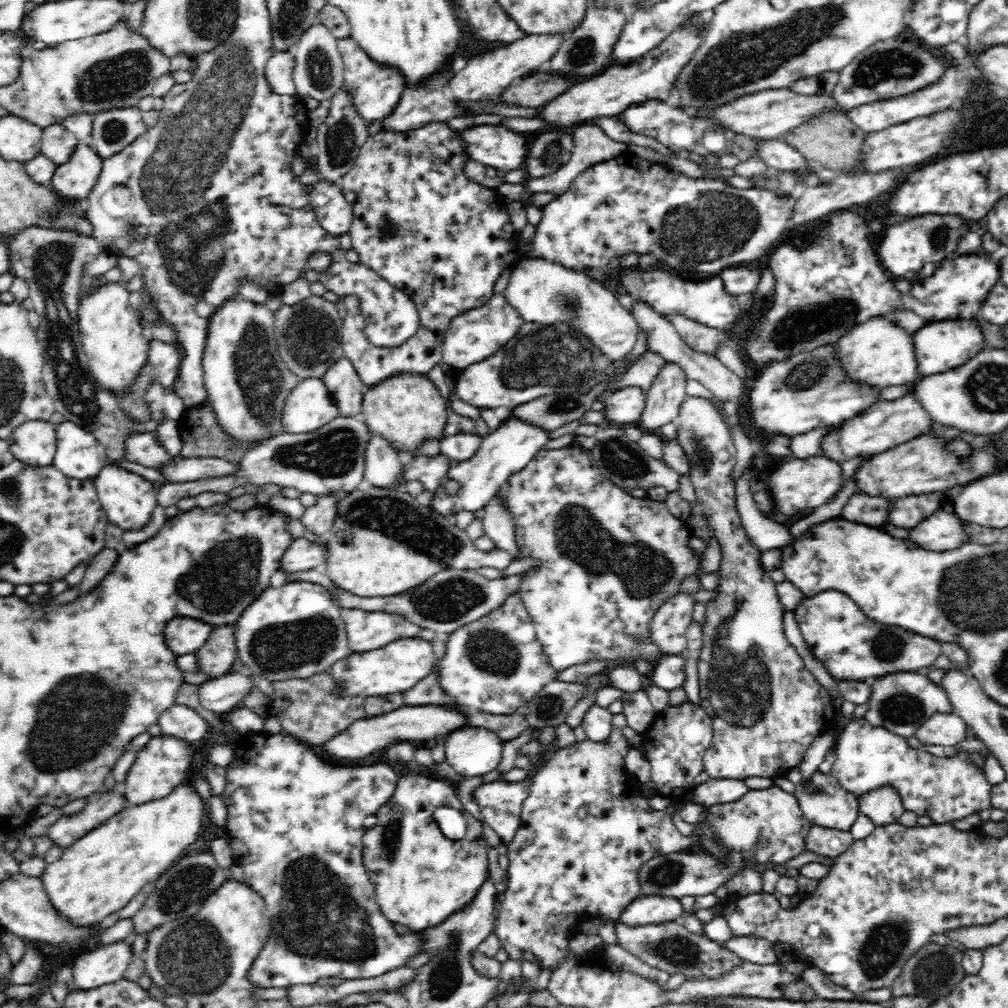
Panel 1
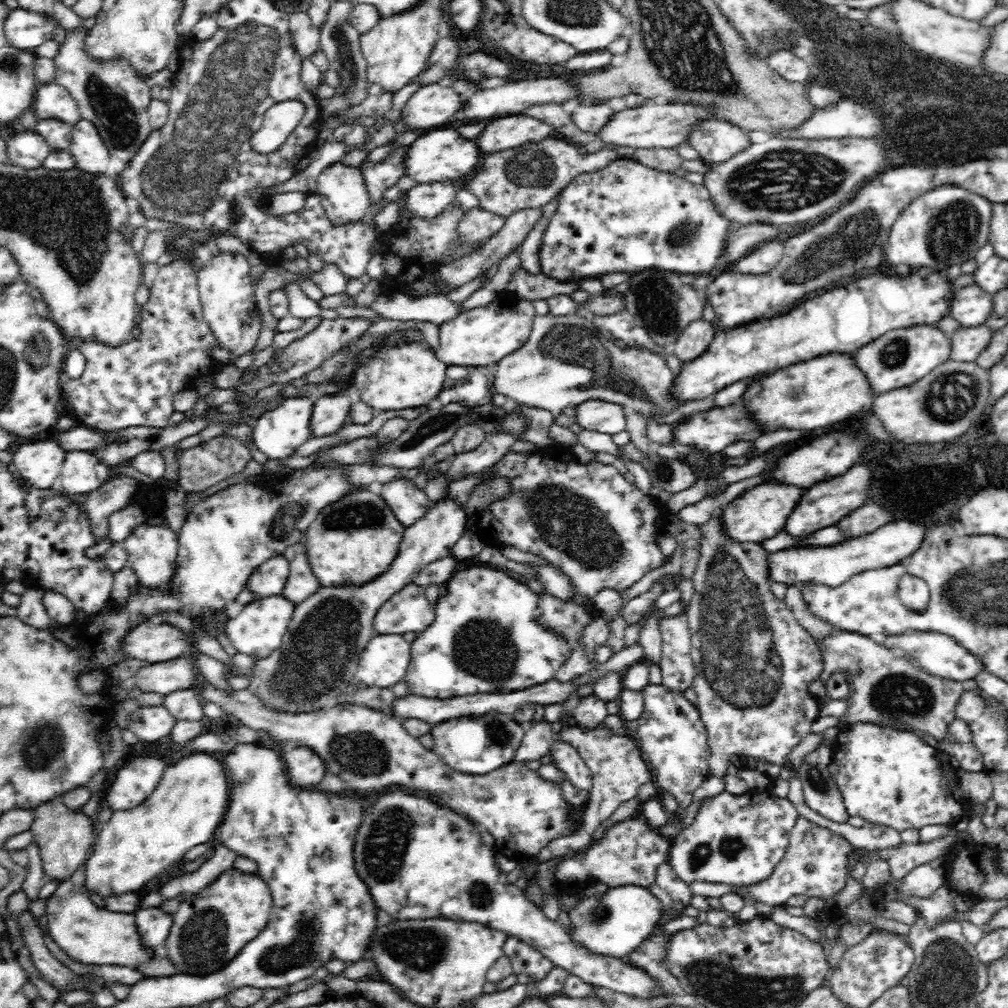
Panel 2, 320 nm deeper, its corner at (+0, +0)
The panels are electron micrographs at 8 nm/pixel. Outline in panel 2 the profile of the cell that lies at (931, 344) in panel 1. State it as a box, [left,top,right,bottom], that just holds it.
[854,325,951,394]

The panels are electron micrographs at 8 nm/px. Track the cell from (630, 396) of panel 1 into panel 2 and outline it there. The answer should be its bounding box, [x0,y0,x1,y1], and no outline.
[576,400,626,434]

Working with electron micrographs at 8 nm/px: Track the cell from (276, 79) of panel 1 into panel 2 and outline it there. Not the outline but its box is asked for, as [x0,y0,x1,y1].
[289,12,321,59]

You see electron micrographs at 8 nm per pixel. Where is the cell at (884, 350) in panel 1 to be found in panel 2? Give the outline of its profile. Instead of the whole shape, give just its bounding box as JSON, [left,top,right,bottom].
[743,351,876,430]

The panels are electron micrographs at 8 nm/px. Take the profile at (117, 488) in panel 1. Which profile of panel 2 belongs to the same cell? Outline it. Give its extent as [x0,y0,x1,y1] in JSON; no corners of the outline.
[122,522,178,590]

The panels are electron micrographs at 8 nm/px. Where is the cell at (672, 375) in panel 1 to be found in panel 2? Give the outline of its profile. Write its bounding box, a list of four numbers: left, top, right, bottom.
[674,318,717,364]

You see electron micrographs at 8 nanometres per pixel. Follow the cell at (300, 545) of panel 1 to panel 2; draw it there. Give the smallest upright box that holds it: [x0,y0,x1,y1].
[246,555,290,599]

